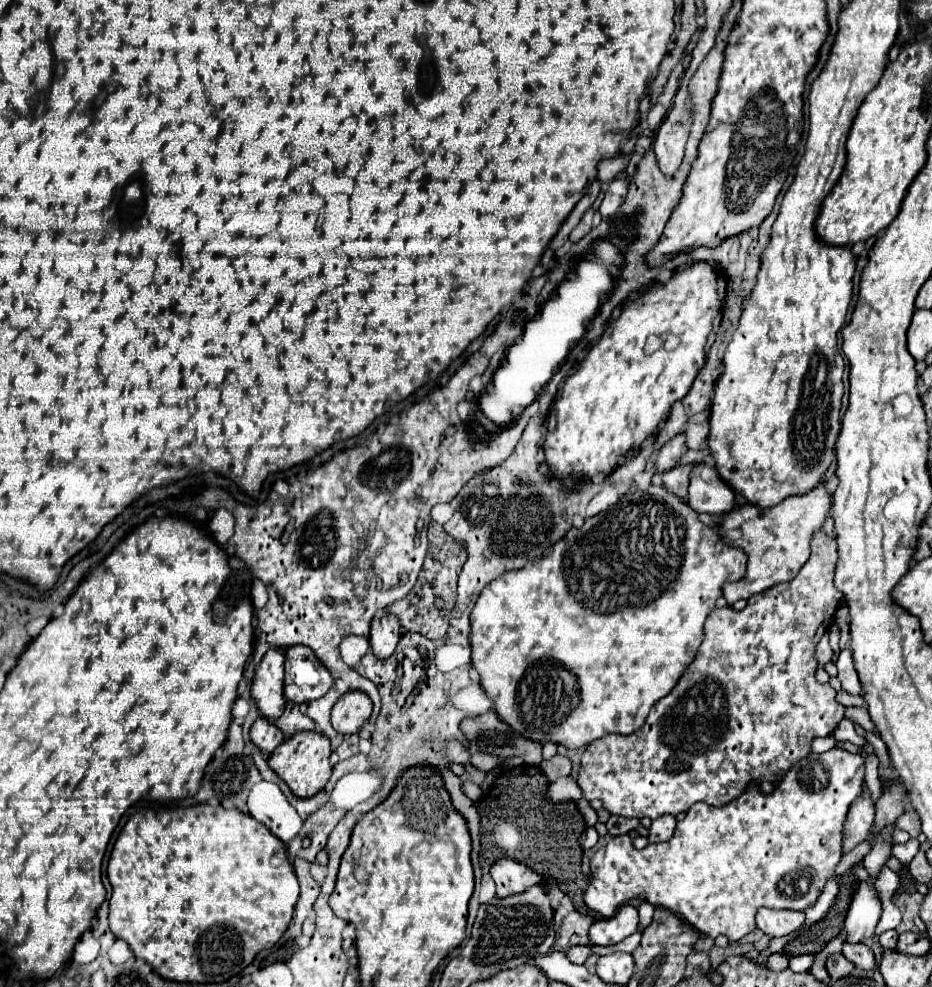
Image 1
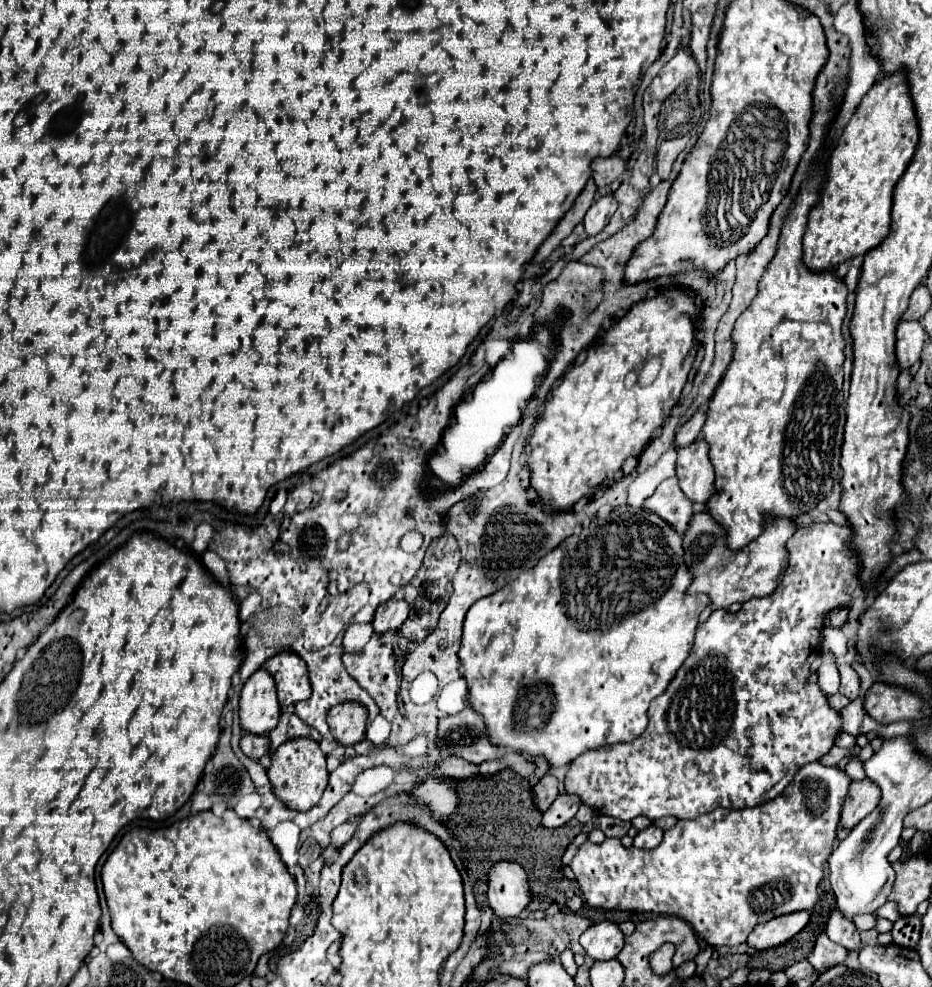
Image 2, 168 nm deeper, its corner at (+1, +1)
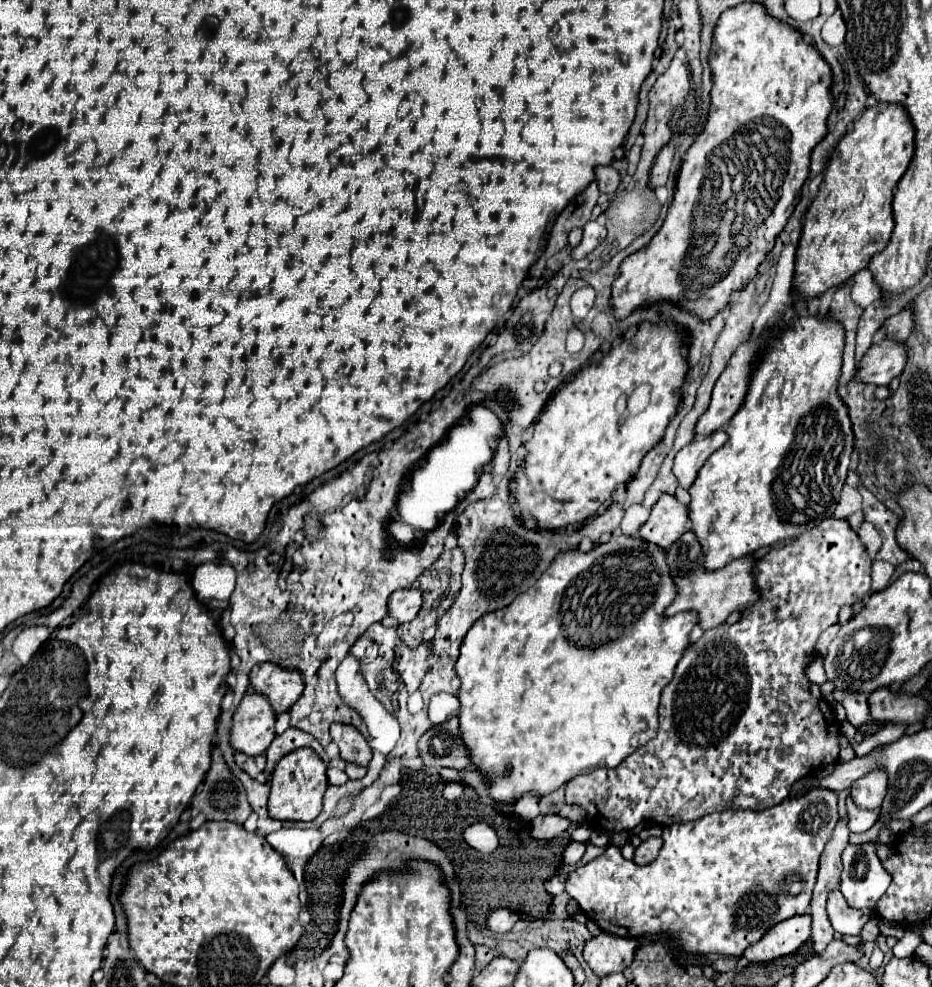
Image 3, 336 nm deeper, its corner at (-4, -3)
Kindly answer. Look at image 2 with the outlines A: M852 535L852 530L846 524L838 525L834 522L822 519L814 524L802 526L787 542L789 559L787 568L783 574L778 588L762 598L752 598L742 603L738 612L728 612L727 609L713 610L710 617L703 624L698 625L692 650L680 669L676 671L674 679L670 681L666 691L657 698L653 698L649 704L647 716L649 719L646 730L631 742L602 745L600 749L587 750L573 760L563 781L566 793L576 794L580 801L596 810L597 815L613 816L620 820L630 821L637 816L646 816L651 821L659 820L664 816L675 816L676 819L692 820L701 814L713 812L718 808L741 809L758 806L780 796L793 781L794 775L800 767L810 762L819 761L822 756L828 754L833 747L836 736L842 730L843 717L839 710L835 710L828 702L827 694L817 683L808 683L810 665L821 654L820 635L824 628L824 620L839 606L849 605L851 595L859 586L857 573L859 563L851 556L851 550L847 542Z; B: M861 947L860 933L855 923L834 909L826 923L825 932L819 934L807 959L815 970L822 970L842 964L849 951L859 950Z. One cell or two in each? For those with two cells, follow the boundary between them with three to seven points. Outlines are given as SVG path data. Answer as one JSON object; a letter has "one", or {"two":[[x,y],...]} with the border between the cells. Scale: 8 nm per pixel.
{"A":"one","B":{"two":[[825,932],[833,941],[842,945],[848,951]]}}

